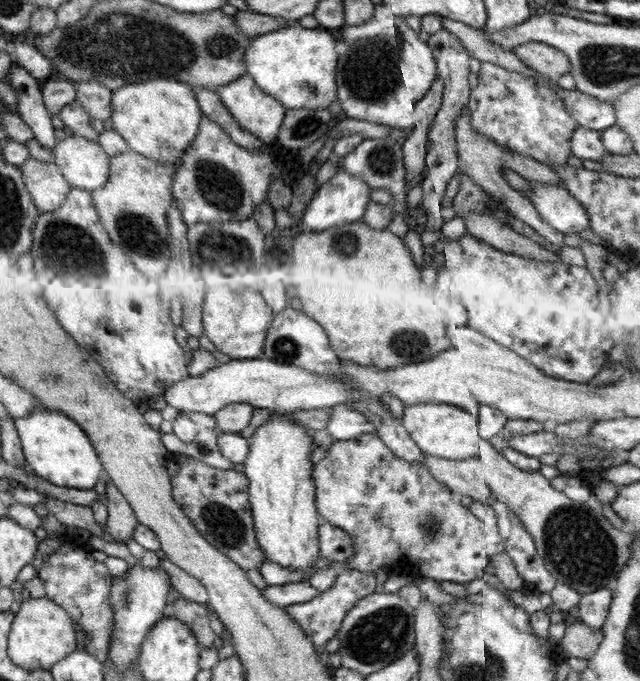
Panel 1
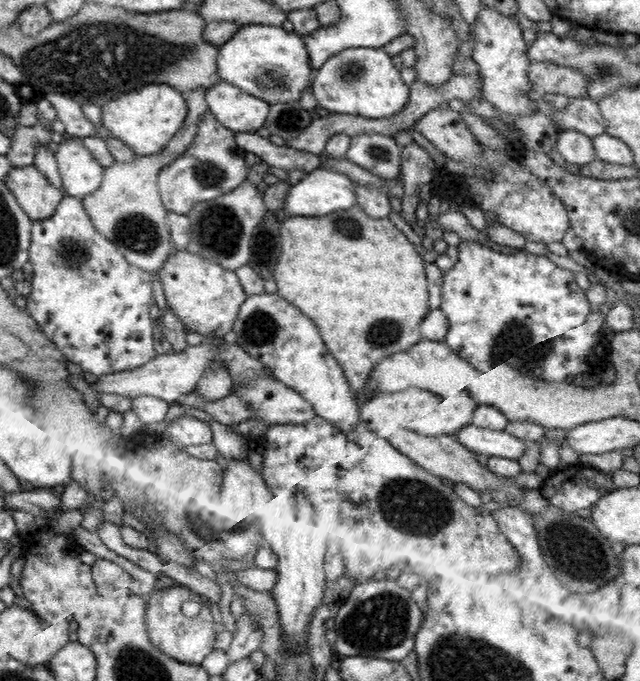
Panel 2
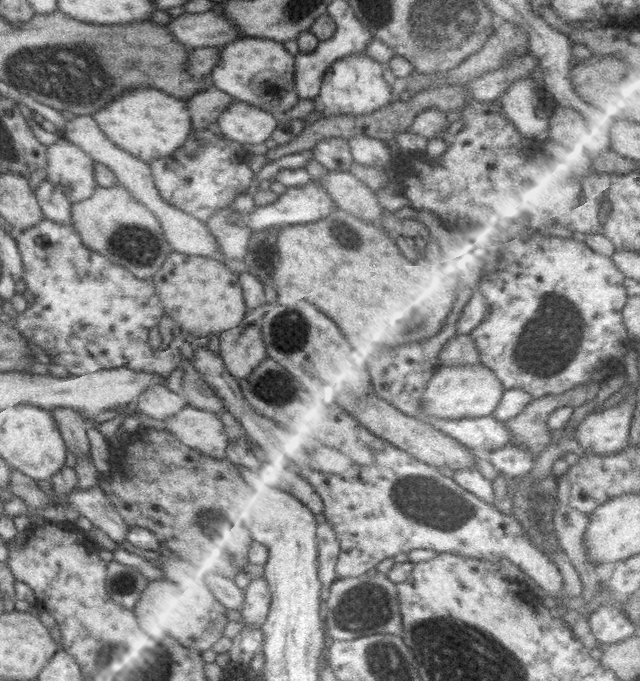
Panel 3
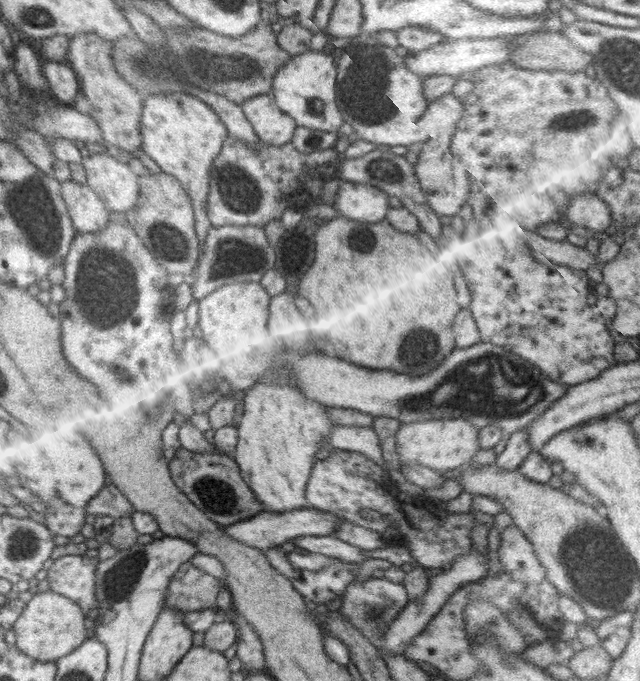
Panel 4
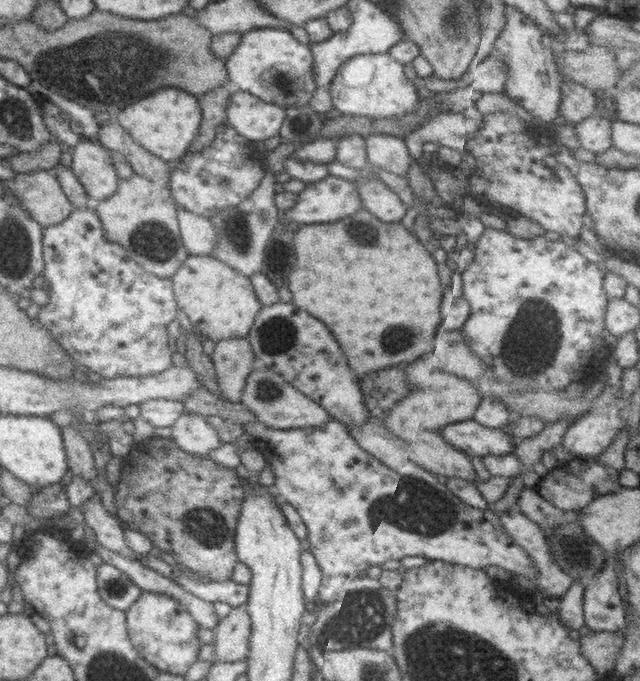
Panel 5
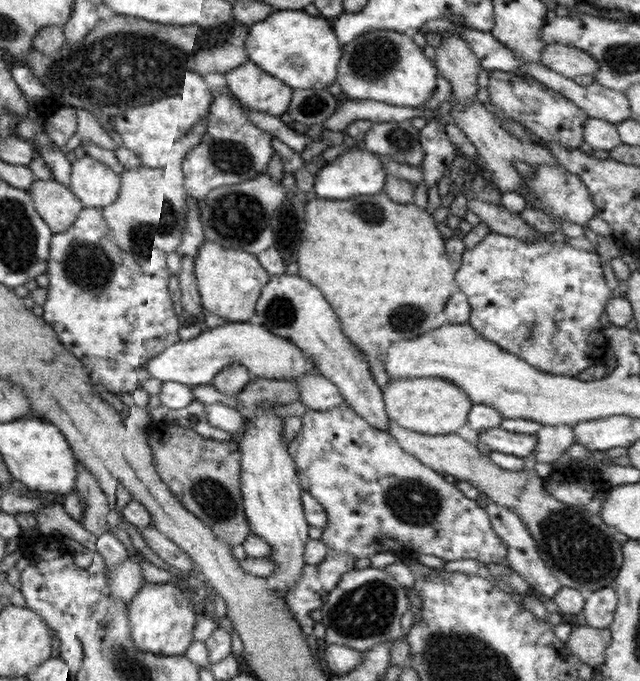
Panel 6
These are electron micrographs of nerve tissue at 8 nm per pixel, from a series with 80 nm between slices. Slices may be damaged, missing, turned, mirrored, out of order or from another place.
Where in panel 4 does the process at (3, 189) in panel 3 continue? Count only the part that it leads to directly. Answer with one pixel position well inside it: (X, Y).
(87, 211)

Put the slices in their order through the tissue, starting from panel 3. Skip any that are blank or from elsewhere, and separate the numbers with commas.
3, 5, 2, 6, 1, 4

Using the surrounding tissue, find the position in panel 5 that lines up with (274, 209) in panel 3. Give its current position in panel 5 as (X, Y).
(286, 209)

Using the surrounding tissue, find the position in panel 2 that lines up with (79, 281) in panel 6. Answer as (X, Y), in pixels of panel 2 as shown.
(64, 270)

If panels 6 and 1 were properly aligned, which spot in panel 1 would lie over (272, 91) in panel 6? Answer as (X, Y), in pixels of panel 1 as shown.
(263, 112)

